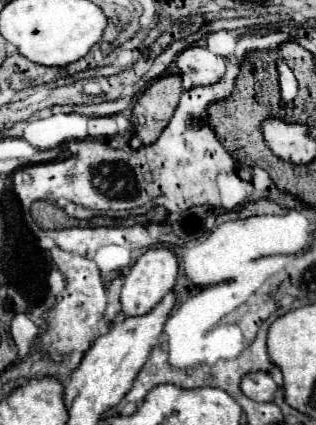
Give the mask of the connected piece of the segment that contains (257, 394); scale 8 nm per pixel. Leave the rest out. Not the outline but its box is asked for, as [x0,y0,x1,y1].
[241,372,277,402]

